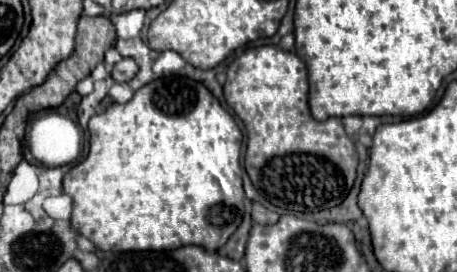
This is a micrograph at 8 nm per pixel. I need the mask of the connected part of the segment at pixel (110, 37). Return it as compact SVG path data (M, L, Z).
M81 16L77 24L75 50L79 50L79 54L85 58L89 68L93 68L93 64L103 62L103 54L109 50L109 46L113 46L113 42L115 42L115 26L111 26L109 18Z

